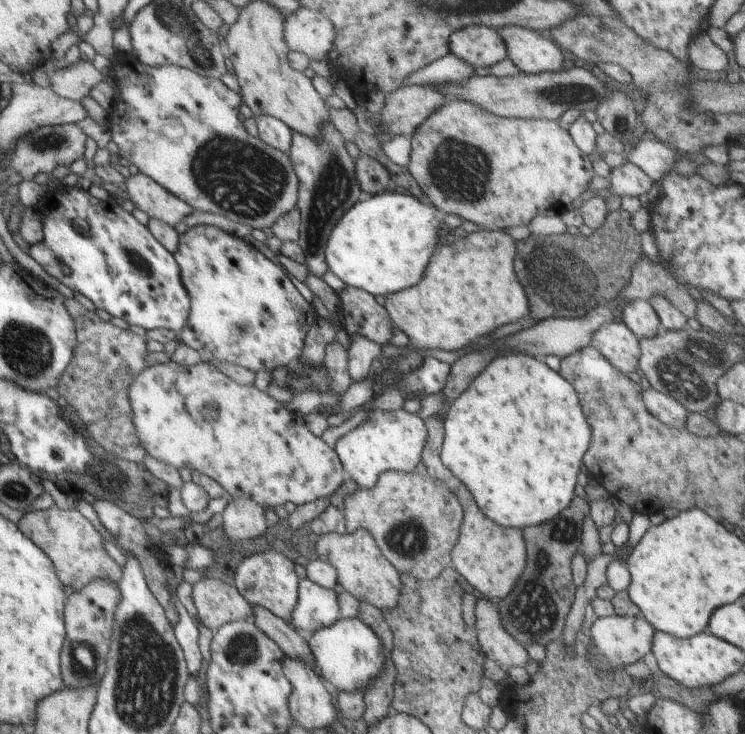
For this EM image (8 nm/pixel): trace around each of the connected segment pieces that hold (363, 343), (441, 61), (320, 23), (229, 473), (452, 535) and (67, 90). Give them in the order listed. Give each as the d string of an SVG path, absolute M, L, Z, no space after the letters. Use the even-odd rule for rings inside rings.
M352 334L348 352L348 372L352 382L362 382L372 371L372 362L379 360L383 368L388 366L382 355L382 344L376 344L360 334Z
M448 52L444 58L439 58L423 69L409 74L407 84L431 85L432 87L458 84L458 82L466 82L470 76L474 76L474 70L473 66Z
M302 7L286 18L284 21L284 38L289 49L303 52L309 59L324 60L328 56L328 52L334 47L336 31L332 21L320 12Z
M203 359L200 364L190 368L180 366L172 360L166 364L149 366L134 378L128 394L136 436L152 458L162 460L177 469L187 466L192 471L198 470L213 478L226 494L232 497L249 498L261 507L277 507L286 502L306 504L318 499L327 499L347 478L336 451L308 430L304 417L299 418L293 412L288 412L282 403L276 402L270 394L258 390L256 386L242 386L230 380L216 366ZM196 386L208 388L212 396L216 396L216 400L220 398L220 408L216 404L216 416L194 418L188 412L184 394L192 392Z
M388 470L380 474L374 488L360 488L349 494L343 505L346 534L360 528L368 530L380 552L399 572L430 581L452 567L451 552L456 546L463 521L462 506L452 486L416 471Z
M79 60L63 69L56 70L50 75L50 88L61 97L80 101L90 94L90 90L104 80L101 73L92 63Z

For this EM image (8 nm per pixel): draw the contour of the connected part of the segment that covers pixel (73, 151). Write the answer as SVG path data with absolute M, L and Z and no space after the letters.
M62 124L62 126L42 126L22 138L16 140L14 150L10 152L10 160L6 160L3 168L15 170L23 180L32 180L38 172L49 174L56 166L70 166L84 156L88 136L78 124Z

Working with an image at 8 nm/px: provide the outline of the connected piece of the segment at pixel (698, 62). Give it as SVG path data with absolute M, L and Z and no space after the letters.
M705 31L692 38L692 42L688 44L688 56L696 69L702 68L711 72L729 71L726 52L718 48Z

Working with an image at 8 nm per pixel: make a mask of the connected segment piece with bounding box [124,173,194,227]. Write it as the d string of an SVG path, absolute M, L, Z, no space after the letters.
M145 174L130 175L126 178L124 187L136 208L143 210L149 219L162 220L168 226L176 226L194 212L190 204L176 198Z

